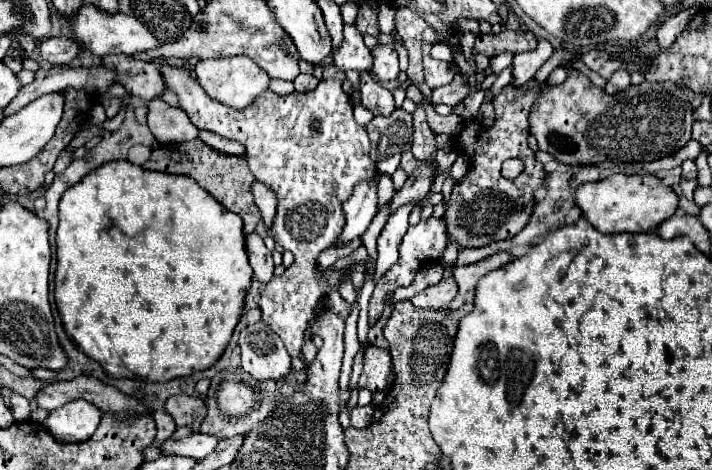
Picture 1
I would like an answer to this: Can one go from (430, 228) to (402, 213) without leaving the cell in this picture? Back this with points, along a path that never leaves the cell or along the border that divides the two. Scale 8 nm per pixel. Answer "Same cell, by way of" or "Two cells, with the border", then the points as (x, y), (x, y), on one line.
Two cells, with the border (378, 280), (397, 262), (399, 245), (403, 240), (403, 235), (405, 235), (410, 226)

